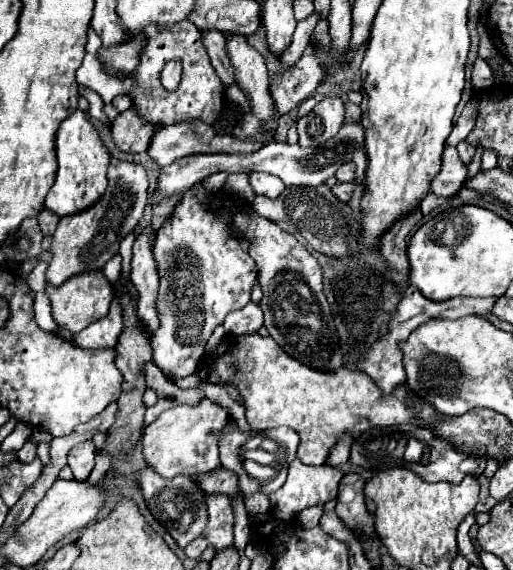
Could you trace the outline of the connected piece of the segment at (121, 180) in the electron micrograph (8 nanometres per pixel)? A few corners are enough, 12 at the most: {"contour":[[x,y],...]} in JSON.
{"contour":[[113,159],[105,195],[59,219],[47,283],[101,269],[143,219],[149,177]]}

